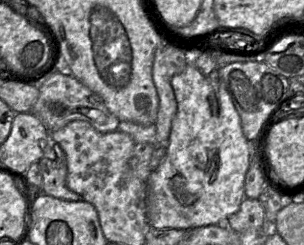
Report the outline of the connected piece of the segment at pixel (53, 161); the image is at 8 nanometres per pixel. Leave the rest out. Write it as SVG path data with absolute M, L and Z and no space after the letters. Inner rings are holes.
M50 136L44 154L38 161L43 177L42 191L44 194L57 199L82 201L83 198L79 194L71 191L66 186L66 158L64 156L60 158L58 154L55 153L53 147L56 144Z

